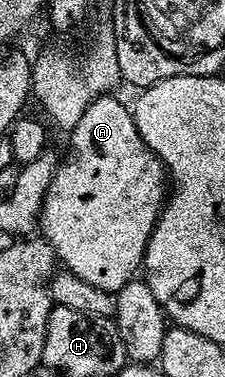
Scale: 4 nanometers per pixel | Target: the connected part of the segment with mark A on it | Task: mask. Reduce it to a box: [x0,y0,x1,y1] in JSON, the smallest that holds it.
[40,95,168,294]

